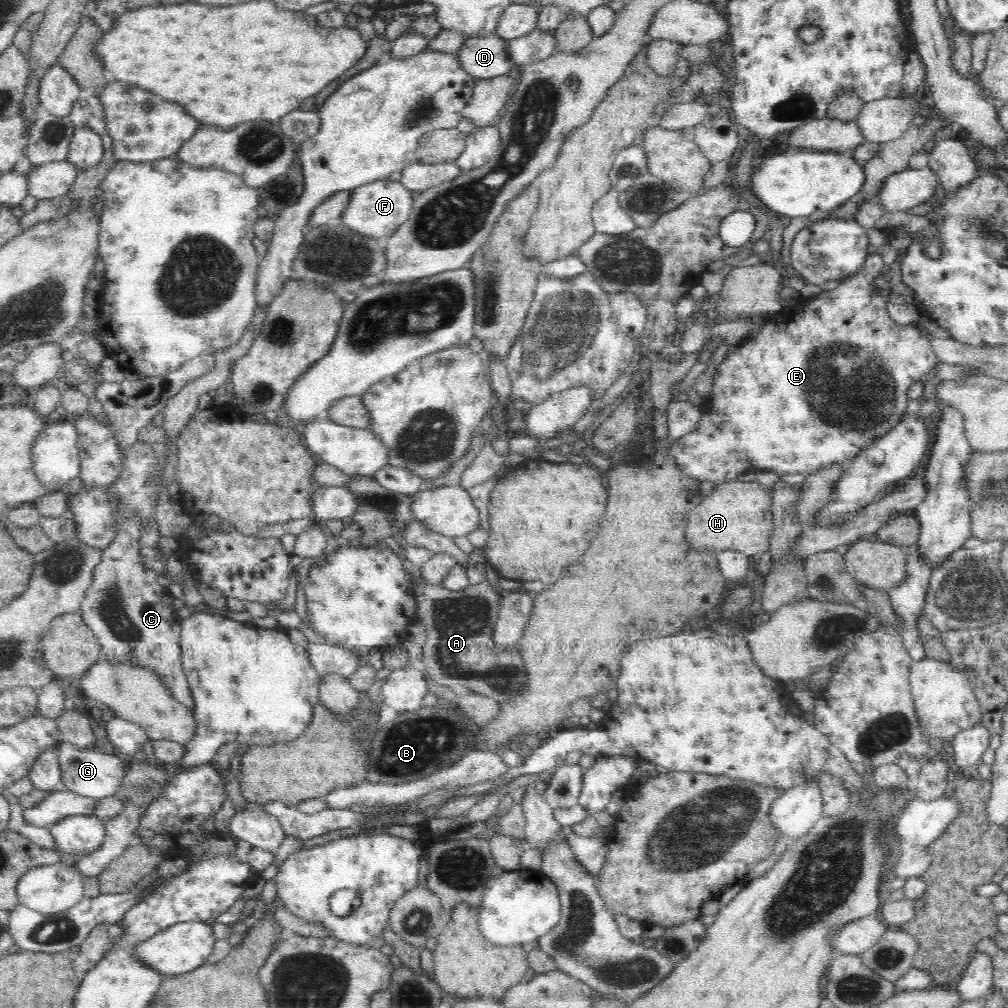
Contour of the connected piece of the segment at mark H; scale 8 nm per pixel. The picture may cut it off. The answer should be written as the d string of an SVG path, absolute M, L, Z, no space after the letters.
M730 481L714 488L709 497L701 501L687 515L687 530L685 538L697 552L724 552L732 550L750 558L769 551L770 540L774 529L774 517L770 512L772 508L772 492L758 481Z

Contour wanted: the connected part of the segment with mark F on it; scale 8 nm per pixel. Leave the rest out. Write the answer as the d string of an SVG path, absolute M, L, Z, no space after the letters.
M387 178L374 180L357 187L352 192L352 199L344 209L339 220L352 231L360 233L366 239L379 239L381 236L394 234L400 224L408 220L413 207L414 193L405 188L400 181Z

